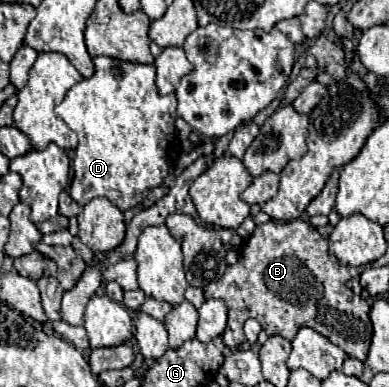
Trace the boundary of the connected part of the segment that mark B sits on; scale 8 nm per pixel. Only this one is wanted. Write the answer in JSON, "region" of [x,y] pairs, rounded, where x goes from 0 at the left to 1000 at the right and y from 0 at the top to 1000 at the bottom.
{"region":[[[697,568],[686,579],[656,584],[650,605],[625,630],[614,672],[584,693],[578,713],[563,729],[527,739],[522,755],[527,770],[573,775],[589,801],[584,848],[571,866],[589,899],[609,899],[625,889],[625,832],[635,822],[656,822],[692,868],[717,863],[738,879],[753,879],[774,842],[794,842],[815,853],[825,868],[835,868],[841,879],[851,879],[856,889],[866,889],[871,899],[882,899],[892,920],[938,930],[954,889],[954,858],[959,858],[954,822],[949,822],[954,791],[933,770],[913,765],[907,749],[882,734],[882,708],[887,693],[866,682],[866,672],[856,672],[841,651],[841,620],[784,568],[748,568],[748,574]]]}

